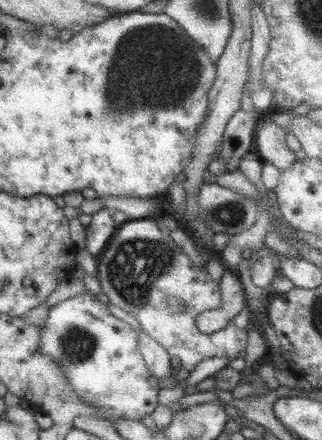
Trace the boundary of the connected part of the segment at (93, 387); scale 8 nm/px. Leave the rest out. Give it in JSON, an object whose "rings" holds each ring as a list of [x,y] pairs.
{"rings":[[[82,292],[78,295],[56,303],[44,320],[40,328],[40,353],[48,355],[66,377],[66,385],[78,395],[84,405],[91,405],[100,415],[108,420],[139,421],[146,414],[151,414],[157,407],[158,379],[146,367],[143,357],[138,349],[138,334],[123,320],[112,316],[94,294]]]}

